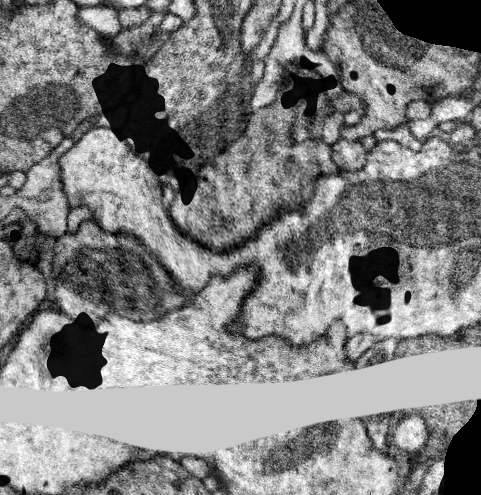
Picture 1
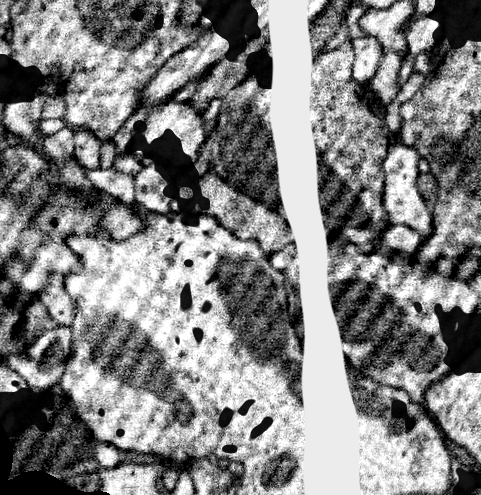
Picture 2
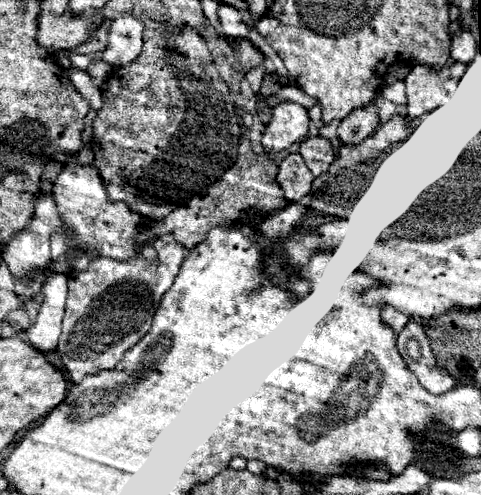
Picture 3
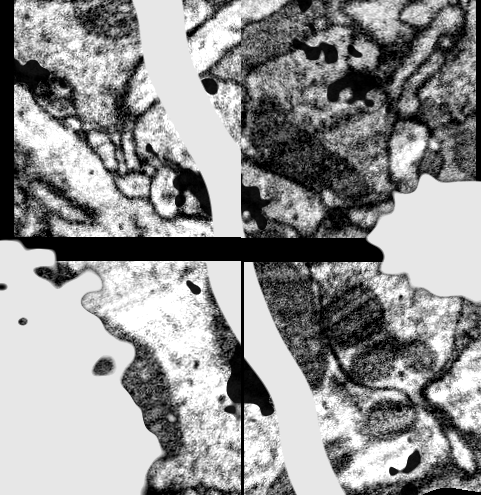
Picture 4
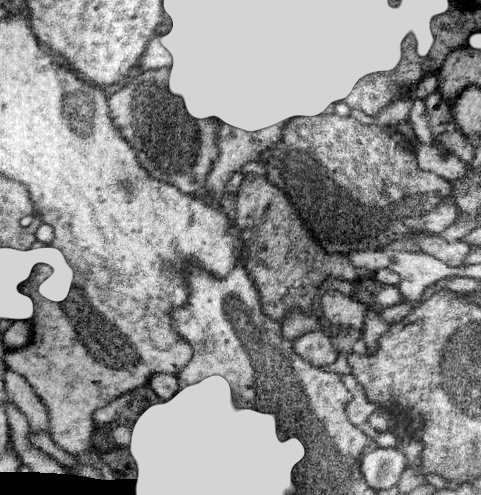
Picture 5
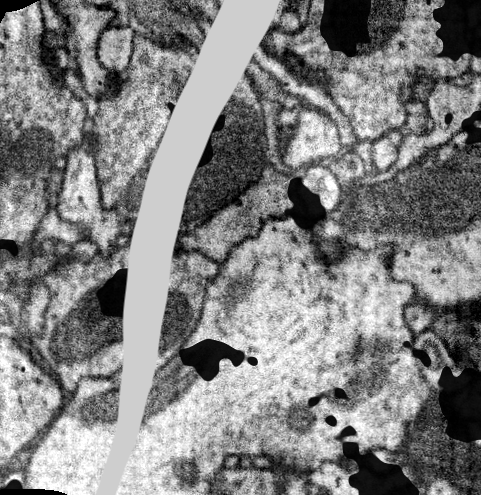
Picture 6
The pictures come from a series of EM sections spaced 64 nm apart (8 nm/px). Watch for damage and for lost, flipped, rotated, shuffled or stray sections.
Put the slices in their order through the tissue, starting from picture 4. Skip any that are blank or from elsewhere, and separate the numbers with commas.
4, 2, 6, 3, 5, 1

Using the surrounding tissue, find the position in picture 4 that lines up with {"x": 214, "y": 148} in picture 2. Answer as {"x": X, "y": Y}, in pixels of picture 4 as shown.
{"x": 242, "y": 126}

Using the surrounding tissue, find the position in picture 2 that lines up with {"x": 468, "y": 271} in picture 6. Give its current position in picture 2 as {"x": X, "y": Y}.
{"x": 13, "y": 265}

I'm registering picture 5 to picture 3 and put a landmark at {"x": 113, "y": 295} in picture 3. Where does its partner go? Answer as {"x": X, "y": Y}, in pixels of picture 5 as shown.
{"x": 187, "y": 128}

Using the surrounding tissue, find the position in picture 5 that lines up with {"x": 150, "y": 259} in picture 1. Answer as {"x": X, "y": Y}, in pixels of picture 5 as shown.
{"x": 202, "y": 157}

